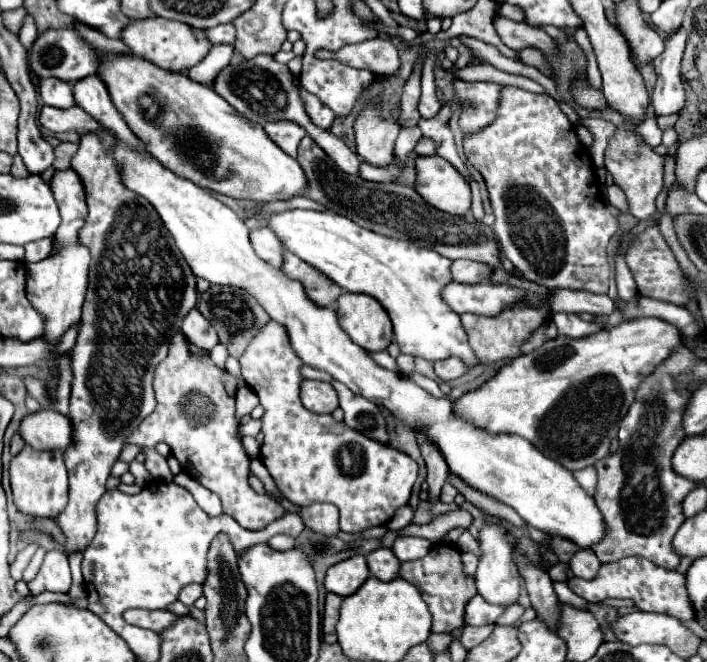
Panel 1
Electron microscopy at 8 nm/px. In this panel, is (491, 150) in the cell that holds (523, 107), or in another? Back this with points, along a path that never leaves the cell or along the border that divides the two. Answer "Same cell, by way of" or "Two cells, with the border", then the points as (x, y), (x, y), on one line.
Same cell, by way of (501, 131)

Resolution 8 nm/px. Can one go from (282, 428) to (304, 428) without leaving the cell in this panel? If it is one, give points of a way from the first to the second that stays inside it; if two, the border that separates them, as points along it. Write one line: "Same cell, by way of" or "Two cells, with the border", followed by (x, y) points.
Same cell, by way of (293, 432)

